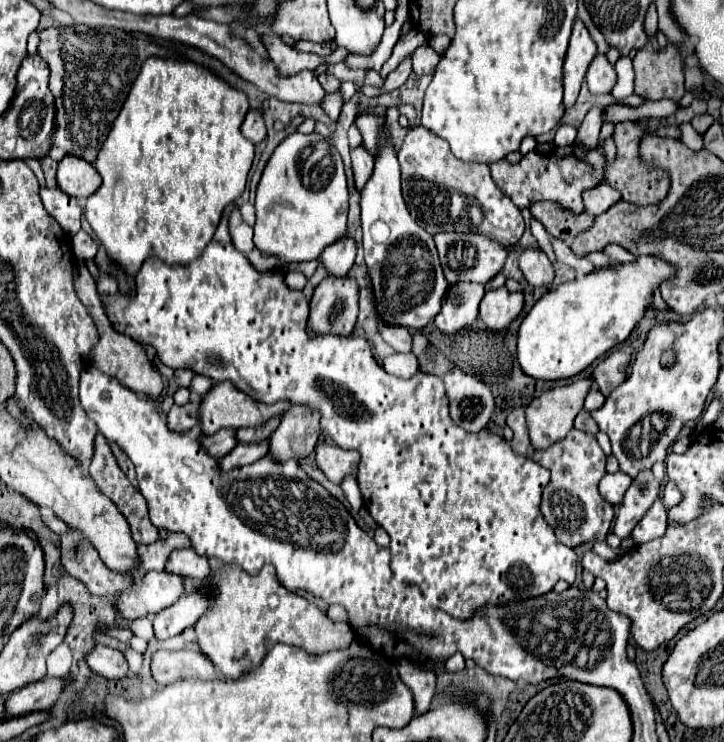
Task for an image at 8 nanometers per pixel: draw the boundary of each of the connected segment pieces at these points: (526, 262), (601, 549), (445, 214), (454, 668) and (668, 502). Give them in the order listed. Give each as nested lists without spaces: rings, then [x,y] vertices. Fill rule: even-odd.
[[[526,248],[520,254],[520,270],[532,286],[550,286],[554,280],[554,268],[540,248]]]
[[[596,542],[594,552],[598,552],[602,558],[618,558],[620,556],[620,548],[610,548],[606,542]]]
[[[422,126],[408,130],[398,150],[402,172],[402,194],[410,214],[430,234],[438,232],[474,232],[498,240],[502,246],[514,246],[524,234],[520,208],[494,184],[490,168],[476,162],[462,162],[450,154],[442,138],[426,134]]]
[[[462,654],[450,656],[448,660],[444,660],[442,668],[444,668],[444,672],[458,672],[458,670],[464,670],[464,656],[462,656]]]
[[[668,482],[668,484],[664,486],[662,500],[664,500],[664,506],[666,506],[666,508],[672,508],[672,506],[680,504],[680,500],[682,500],[682,492],[676,488],[674,482]]]

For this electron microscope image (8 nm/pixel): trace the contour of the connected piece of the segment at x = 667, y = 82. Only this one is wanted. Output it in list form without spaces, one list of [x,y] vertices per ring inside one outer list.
[[[672,44],[658,52],[648,52],[648,48],[638,50],[632,66],[636,74],[634,92],[644,100],[680,100],[684,96],[682,60]]]

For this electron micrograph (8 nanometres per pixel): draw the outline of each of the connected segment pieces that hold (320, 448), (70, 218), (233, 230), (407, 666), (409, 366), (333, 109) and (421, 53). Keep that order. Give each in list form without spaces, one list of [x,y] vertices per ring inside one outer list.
[[[320,442],[314,448],[316,464],[326,474],[326,478],[334,484],[340,484],[346,474],[356,474],[360,454],[356,450],[344,450],[336,444]]]
[[[40,188],[40,200],[46,206],[46,212],[62,226],[62,230],[70,236],[74,236],[80,230],[80,214],[82,206],[70,198],[68,194],[62,194],[58,188]]]
[[[234,206],[234,210],[230,212],[230,236],[232,236],[232,244],[234,244],[234,248],[236,248],[238,252],[248,254],[248,252],[254,250],[252,228],[242,222],[238,206]]]
[[[408,660],[396,662],[396,668],[398,668],[400,680],[410,688],[410,692],[414,696],[416,714],[428,712],[432,698],[436,694],[436,676],[432,672],[422,672],[418,668],[412,668],[412,664]]]
[[[392,354],[384,358],[382,366],[384,364],[386,364],[384,370],[398,378],[412,378],[418,372],[418,360],[414,358],[414,354]]]
[[[338,90],[338,92],[334,92],[334,94],[324,96],[324,100],[320,102],[322,110],[330,116],[330,120],[332,120],[332,122],[336,122],[336,120],[338,120],[338,116],[340,116],[340,112],[342,112],[342,104],[344,104],[344,100],[342,100],[340,90]]]
[[[420,46],[412,54],[414,74],[418,74],[418,76],[430,74],[438,66],[438,62],[440,62],[440,54],[436,54],[430,46]]]

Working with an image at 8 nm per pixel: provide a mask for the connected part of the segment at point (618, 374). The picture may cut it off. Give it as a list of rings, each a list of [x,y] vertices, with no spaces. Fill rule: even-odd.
[[[620,348],[594,368],[592,378],[604,396],[608,396],[616,386],[620,386],[626,380],[630,362],[632,362],[632,352],[626,348]]]

